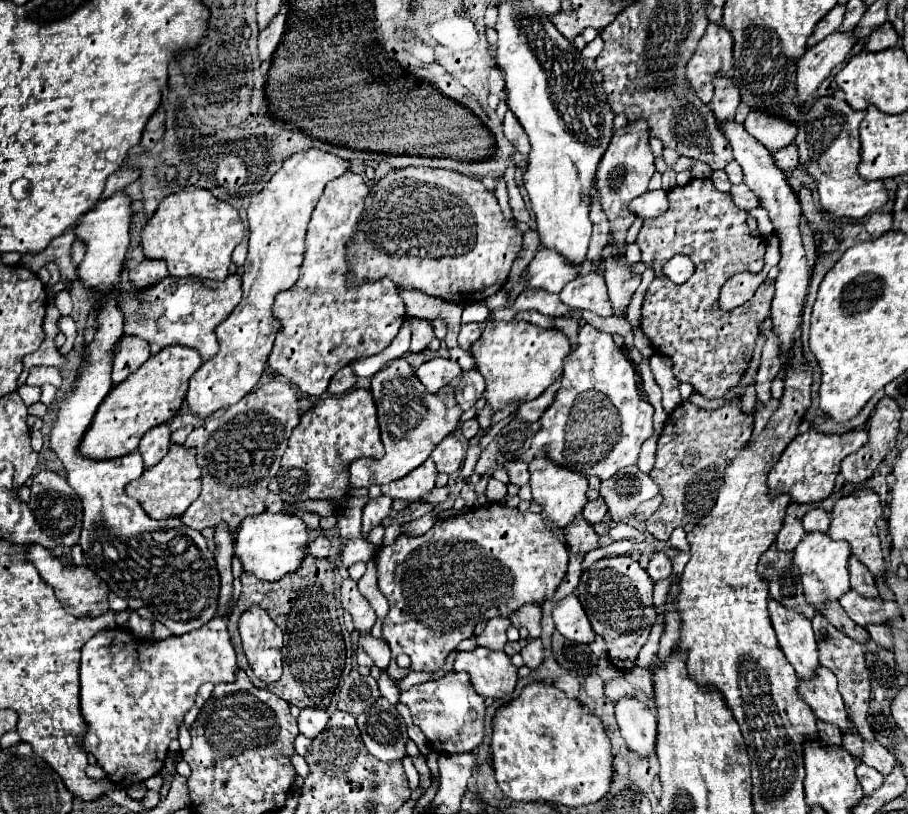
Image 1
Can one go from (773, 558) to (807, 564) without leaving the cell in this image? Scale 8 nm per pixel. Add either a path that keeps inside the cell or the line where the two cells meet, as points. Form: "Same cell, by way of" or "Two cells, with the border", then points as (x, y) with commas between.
Two cells, with the border (793, 552), (792, 562), (799, 572), (804, 598), (808, 604), (811, 604), (816, 609), (817, 613)

